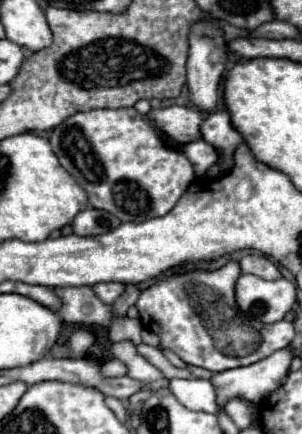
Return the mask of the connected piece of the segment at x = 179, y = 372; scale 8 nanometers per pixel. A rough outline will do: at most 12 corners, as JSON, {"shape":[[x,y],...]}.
{"shape":[[138,345],[154,367],[158,367],[168,379],[190,379],[186,369],[176,369],[168,363],[162,351],[150,345]]}

